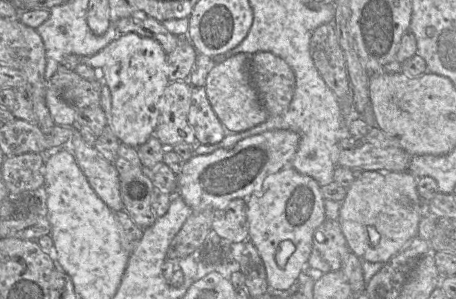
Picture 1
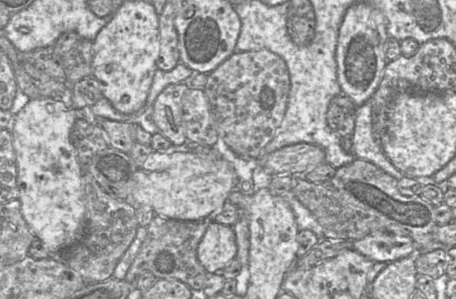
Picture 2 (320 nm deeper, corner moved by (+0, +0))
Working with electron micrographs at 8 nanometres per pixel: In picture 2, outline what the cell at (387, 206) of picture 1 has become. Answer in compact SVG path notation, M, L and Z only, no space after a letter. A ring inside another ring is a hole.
M374 232L352 242L352 248L374 262L390 263L416 255L413 241L404 235Z

